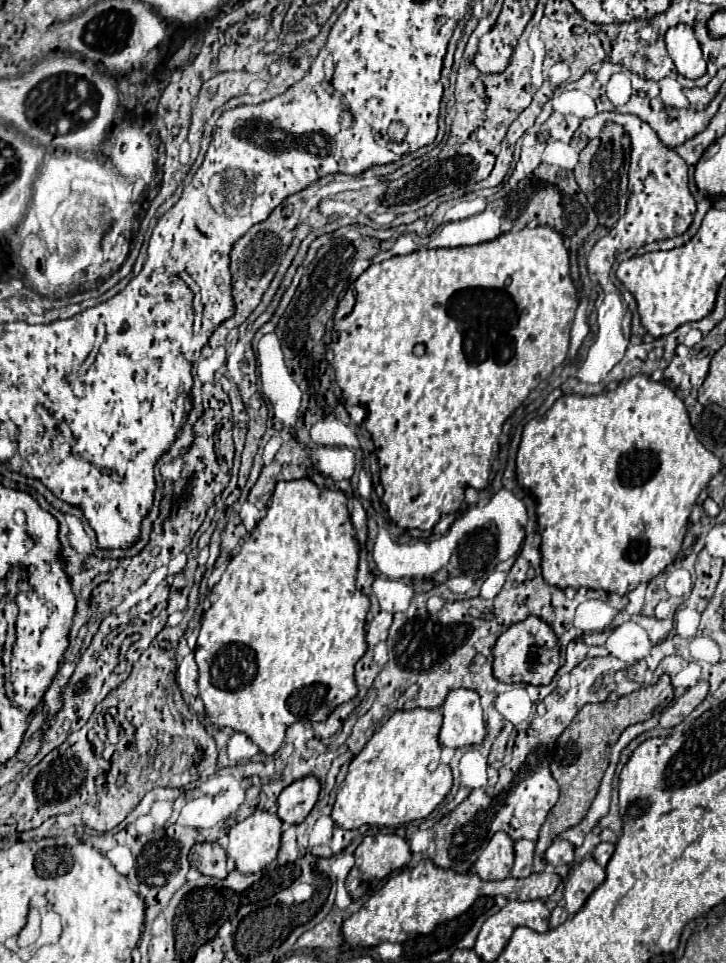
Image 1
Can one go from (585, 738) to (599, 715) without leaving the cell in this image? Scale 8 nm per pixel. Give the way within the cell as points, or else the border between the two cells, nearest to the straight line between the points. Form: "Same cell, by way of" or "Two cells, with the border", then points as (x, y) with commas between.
Same cell, by way of (592, 725)

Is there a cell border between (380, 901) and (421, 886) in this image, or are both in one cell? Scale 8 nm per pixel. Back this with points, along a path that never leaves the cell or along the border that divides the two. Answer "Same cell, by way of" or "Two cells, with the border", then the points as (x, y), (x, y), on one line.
Same cell, by way of (401, 894)

